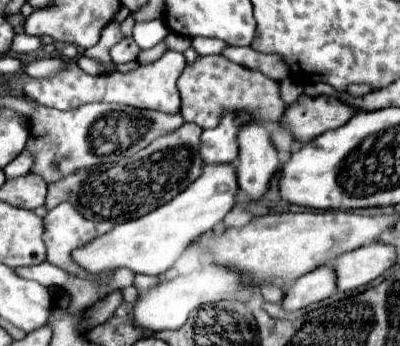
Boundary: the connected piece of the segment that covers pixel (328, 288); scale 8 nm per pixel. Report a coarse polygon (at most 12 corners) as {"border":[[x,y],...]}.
{"border":[[332,266],[298,278],[282,308],[294,312],[336,292]]}

